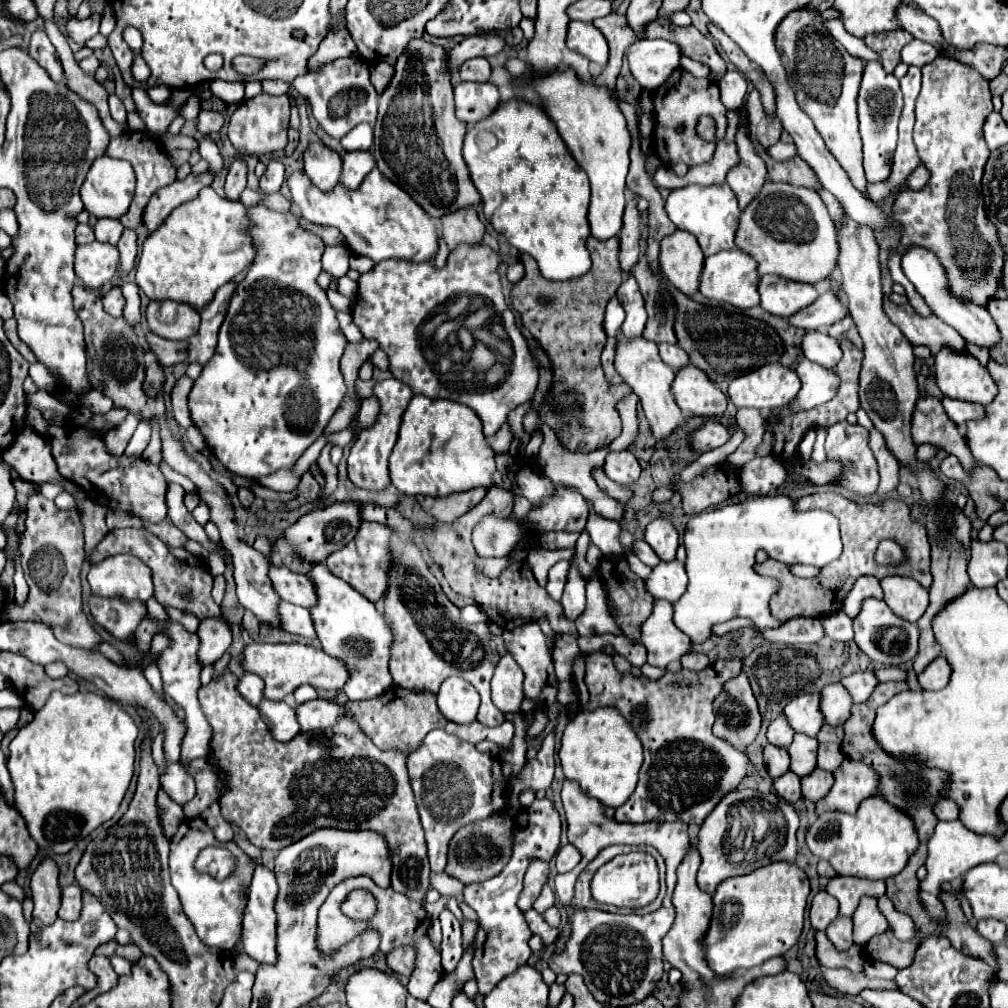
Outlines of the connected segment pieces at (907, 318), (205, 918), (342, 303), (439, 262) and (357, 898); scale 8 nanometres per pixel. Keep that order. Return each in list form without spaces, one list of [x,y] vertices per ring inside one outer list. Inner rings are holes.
[[[884,295],[884,313],[912,345],[928,345],[932,355],[938,353],[944,343],[952,345],[956,351],[964,351],[962,335],[936,315],[922,317],[912,309],[912,305],[896,305],[888,299],[888,295]]]
[[[184,819],[180,823],[178,831],[170,839],[170,875],[172,875],[172,885],[176,887],[176,891],[180,895],[182,909],[184,909],[186,917],[190,919],[190,923],[194,925],[198,937],[204,941],[204,945],[228,951],[240,939],[240,925],[242,925],[242,915],[244,915],[244,905],[246,905],[246,899],[242,897],[242,889],[248,887],[254,867],[256,867],[254,861],[236,843],[216,841],[212,829],[208,829],[208,825],[202,819]],[[208,845],[226,847],[236,859],[234,873],[230,877],[226,877],[222,883],[212,879],[210,875],[202,875],[198,871],[194,871],[194,861],[196,861],[200,849],[204,849]],[[244,869],[248,869],[248,875],[240,881],[238,877],[240,877],[240,873],[244,873]]]
[[[328,289],[328,299],[330,299],[332,307],[334,307],[334,309],[338,309],[338,311],[344,311],[344,313],[350,313],[350,311],[352,311],[352,299],[348,299],[348,297],[340,295],[338,291]]]
[[[440,236],[438,240],[438,252],[434,259],[434,265],[438,268],[443,267],[449,254],[450,249],[446,245],[444,239]]]
[[[354,889],[340,909],[352,921],[370,921],[376,915],[376,897],[366,889]]]

